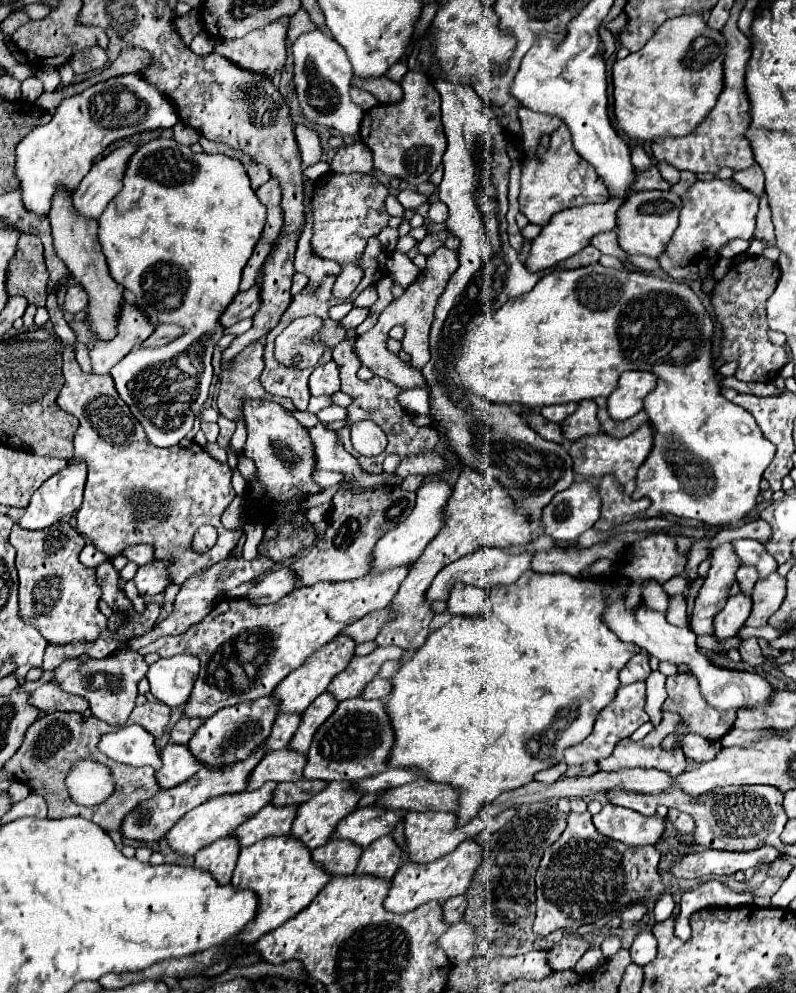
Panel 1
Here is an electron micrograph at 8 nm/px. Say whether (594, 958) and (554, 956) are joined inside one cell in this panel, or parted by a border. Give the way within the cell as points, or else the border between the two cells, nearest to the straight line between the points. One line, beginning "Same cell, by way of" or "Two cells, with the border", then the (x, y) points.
Two cells, with the border (573, 970), (573, 967), (577, 964), (577, 961), (591, 948)

